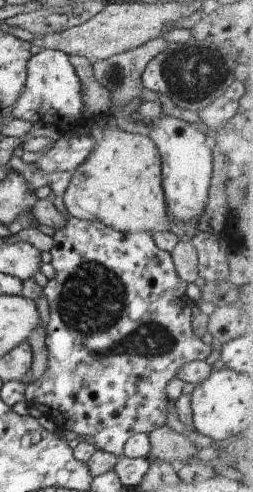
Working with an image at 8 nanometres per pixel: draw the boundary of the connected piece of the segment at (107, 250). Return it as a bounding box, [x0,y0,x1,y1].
[25,217,212,458]

